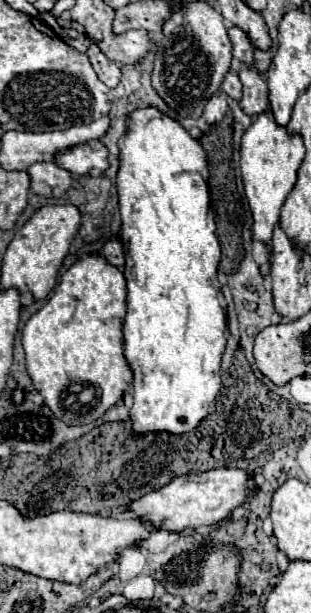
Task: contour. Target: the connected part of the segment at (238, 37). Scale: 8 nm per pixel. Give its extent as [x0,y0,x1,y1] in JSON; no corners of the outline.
[228,26,254,66]

